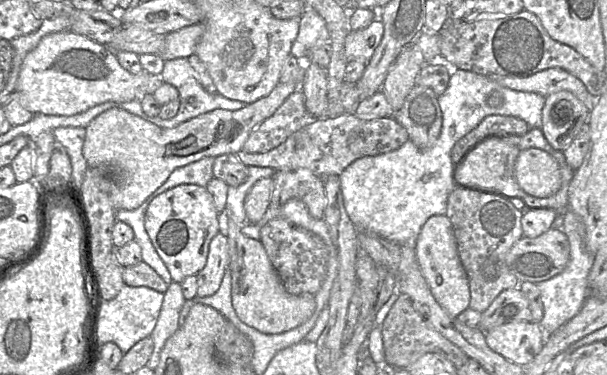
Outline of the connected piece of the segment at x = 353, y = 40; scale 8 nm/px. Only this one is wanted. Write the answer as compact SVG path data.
M378 17L367 28L351 30L344 43L346 57L349 61L357 60L367 64L380 45L383 35L384 24Z

